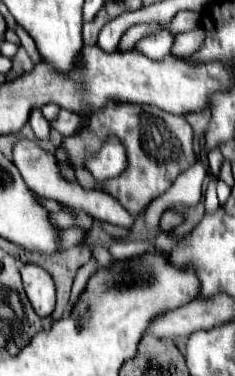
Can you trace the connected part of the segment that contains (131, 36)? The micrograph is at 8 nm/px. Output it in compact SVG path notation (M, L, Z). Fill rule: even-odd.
M150 23L150 25L134 25L134 27L130 27L130 29L122 35L122 39L120 39L120 43L118 43L118 51L134 49L134 45L136 45L144 35L148 35L148 33L152 33L152 31L160 31L160 29L162 29L162 27L156 25L156 23Z

